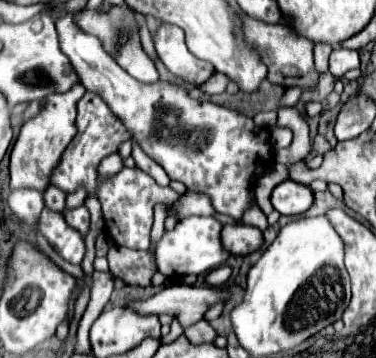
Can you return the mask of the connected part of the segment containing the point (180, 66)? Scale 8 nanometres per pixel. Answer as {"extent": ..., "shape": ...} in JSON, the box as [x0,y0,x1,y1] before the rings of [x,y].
{"extent":[154,23,214,85],"shape":[[[164,23],[156,37],[154,37],[154,47],[158,51],[160,61],[182,81],[192,83],[192,85],[200,85],[206,79],[210,79],[214,75],[214,67],[208,61],[196,59],[184,41],[184,31],[176,25],[168,25]]]}

